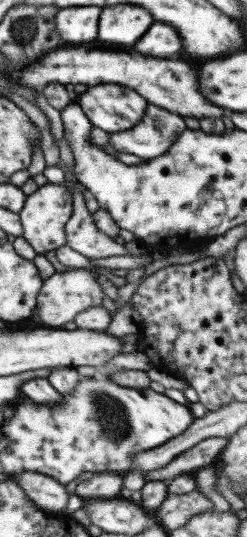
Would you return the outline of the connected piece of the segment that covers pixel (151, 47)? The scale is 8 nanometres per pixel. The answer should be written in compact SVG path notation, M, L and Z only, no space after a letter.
M154 24L132 48L134 52L138 50L138 54L142 56L152 56L152 58L170 58L176 52L182 50L182 42L180 36L176 36L176 32L172 32L170 26L166 24Z

